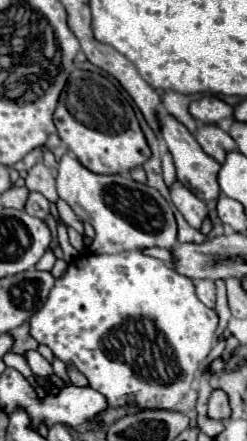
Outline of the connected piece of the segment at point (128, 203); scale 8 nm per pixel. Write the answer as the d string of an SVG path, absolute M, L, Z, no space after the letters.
M64 154L58 162L56 188L58 196L70 204L76 216L94 226L96 236L90 246L94 254L114 254L148 246L172 248L176 244L176 218L168 202L156 188L138 184L128 174L100 176L88 172L72 154Z

